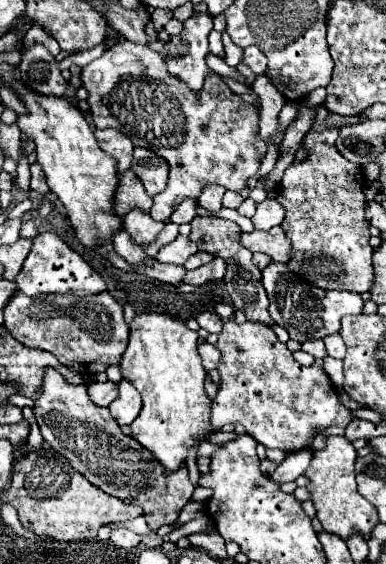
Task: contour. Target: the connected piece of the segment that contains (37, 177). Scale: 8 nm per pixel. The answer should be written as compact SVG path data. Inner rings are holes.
M37 163L31 165L31 189L41 193L41 195L49 193L49 187L45 183L45 175L43 175L43 171L41 171L41 167Z

